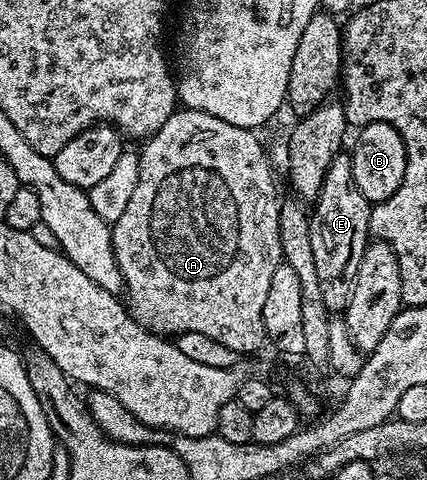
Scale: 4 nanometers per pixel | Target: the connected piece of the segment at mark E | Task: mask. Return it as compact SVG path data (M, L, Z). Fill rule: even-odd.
M340 154L333 158L310 213L313 263L317 265L317 278L321 294L325 297L325 306L333 314L346 313L353 298L353 286L357 286L357 270L361 267L361 258L371 236L372 207L365 194L357 190L357 182L353 182L350 155Z

